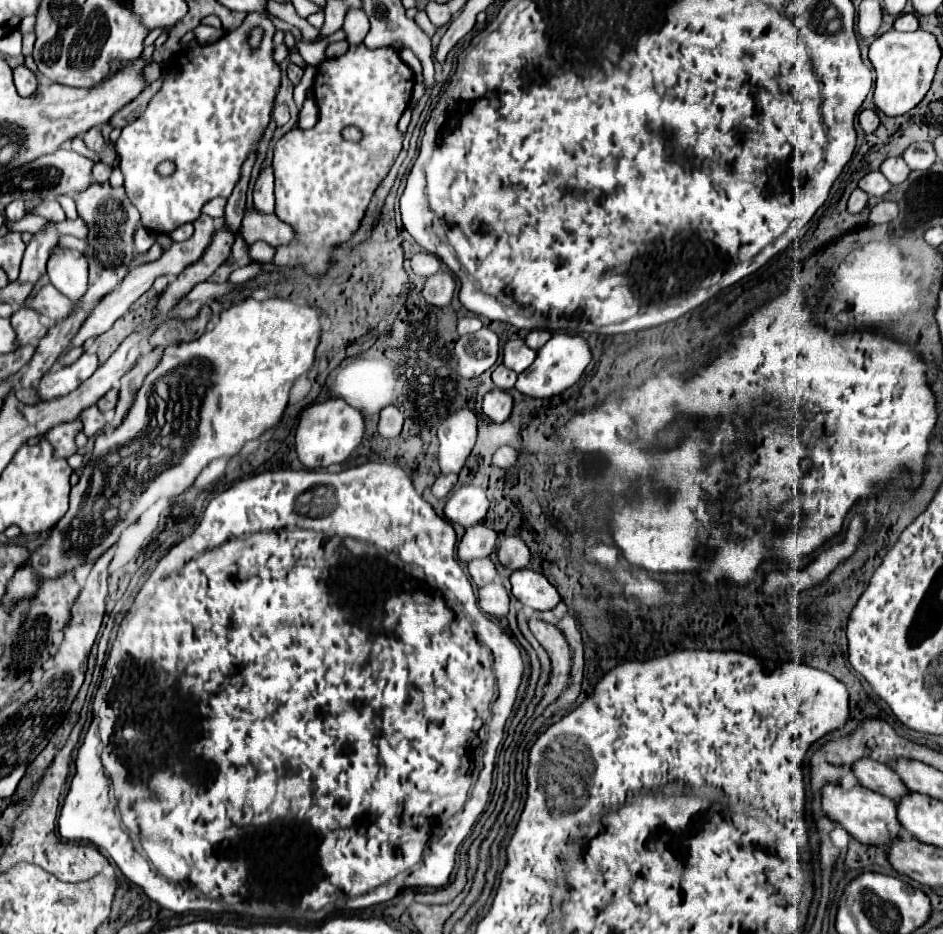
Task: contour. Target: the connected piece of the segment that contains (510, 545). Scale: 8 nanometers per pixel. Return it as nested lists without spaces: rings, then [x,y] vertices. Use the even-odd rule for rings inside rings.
[[[508,536],[498,546],[498,560],[510,570],[522,570],[530,562],[530,550],[518,536]]]

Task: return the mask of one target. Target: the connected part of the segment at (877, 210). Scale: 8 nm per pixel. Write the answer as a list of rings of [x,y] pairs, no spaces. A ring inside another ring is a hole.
[[[882,200],[870,210],[870,224],[888,224],[896,216],[898,216],[898,204],[890,200]]]

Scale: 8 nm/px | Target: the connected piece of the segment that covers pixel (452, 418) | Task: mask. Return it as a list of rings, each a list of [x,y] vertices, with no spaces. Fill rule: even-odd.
[[[462,408],[458,412],[452,412],[450,416],[442,418],[438,426],[438,438],[440,438],[440,470],[442,474],[458,474],[470,456],[474,444],[476,444],[476,424],[478,418],[472,410]]]

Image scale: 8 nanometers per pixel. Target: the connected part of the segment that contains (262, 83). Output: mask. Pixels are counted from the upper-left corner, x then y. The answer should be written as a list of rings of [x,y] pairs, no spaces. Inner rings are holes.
[[[250,14],[238,30],[228,32],[214,44],[194,48],[194,60],[192,50],[182,50],[180,56],[176,54],[174,58],[180,74],[168,76],[162,90],[150,100],[144,114],[138,116],[136,122],[122,128],[122,134],[114,146],[120,158],[126,194],[138,208],[142,224],[152,232],[170,234],[178,226],[194,222],[200,216],[202,206],[212,198],[228,198],[232,194],[236,182],[240,180],[240,166],[254,144],[258,144],[262,138],[278,94],[280,66],[272,58],[272,36],[274,24],[266,16]],[[252,28],[264,30],[262,42],[256,50],[248,44],[248,34]],[[162,160],[172,160],[176,164],[176,174],[170,178],[160,176],[156,172],[156,166]]]

